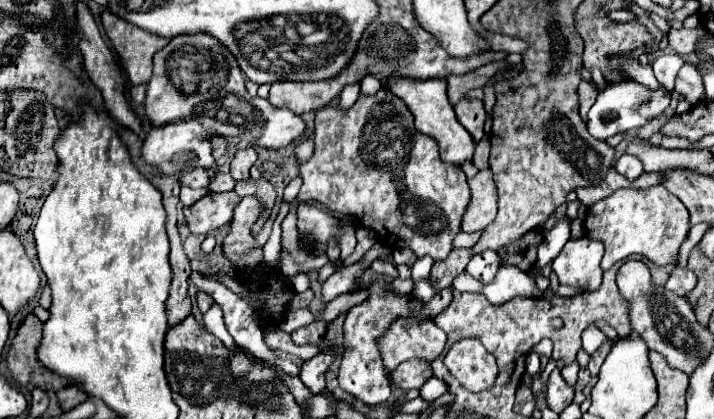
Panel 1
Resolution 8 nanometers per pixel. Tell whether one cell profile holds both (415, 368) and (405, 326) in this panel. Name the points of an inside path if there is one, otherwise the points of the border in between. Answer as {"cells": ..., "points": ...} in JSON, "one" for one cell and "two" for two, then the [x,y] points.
{"cells":"two","points":[[389,373],[395,370],[396,367],[399,367],[400,363],[403,363],[404,361],[409,361],[410,359],[423,359],[424,361],[431,362]]}

